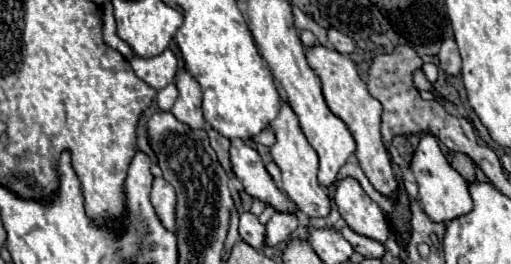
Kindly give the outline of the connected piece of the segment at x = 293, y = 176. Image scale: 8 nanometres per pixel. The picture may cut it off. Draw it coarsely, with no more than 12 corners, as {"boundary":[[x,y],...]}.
{"boundary":[[288,103],[270,123],[286,195],[308,217],[326,217],[318,155]]}

